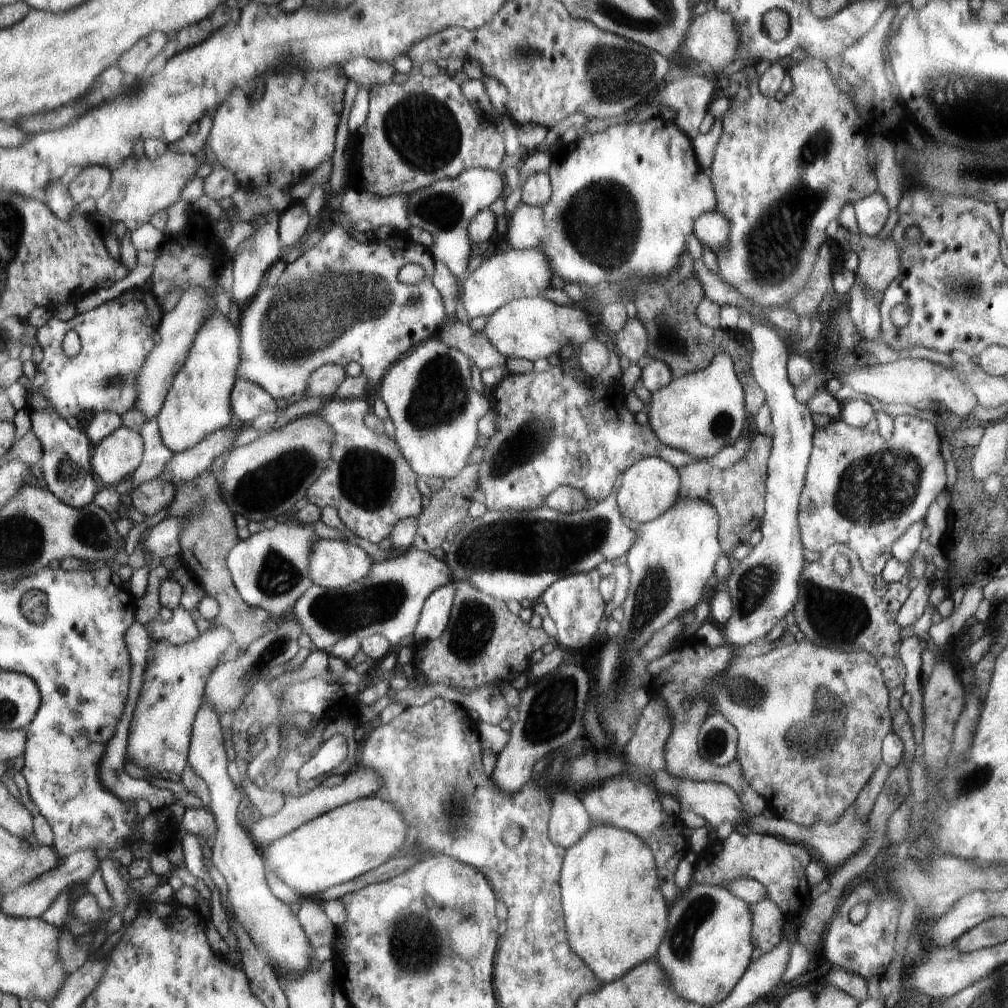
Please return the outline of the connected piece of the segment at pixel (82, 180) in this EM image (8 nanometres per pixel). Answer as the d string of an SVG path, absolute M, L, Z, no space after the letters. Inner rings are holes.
M89 166L82 170L69 184L72 196L77 203L83 203L88 199L99 201L106 190L112 186L112 172L110 167Z

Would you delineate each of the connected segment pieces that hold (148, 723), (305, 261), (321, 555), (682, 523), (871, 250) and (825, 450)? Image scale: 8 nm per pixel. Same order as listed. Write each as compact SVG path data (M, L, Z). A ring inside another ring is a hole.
M213 625L198 640L182 646L157 643L154 659L148 666L144 690L134 712L136 717L131 728L130 760L147 772L154 769L164 774L171 772L183 776L189 765L193 730L206 702L209 680L233 644L231 628L220 625Z
M340 221L335 222L325 232L318 246L286 265L275 286L268 286L265 282L257 295L242 308L239 326L241 364L237 378L255 382L269 392L275 401L283 397L291 405L302 402L302 398L306 397L314 370L327 364L345 367L354 360L360 364L361 375L365 378L365 396L372 398L389 372L388 368L396 364L396 360L400 361L404 352L430 340L430 336L434 336L438 328L443 328L442 324L447 316L444 316L440 292L430 284L432 274L434 262L428 250L424 245L416 244L408 231L399 229L384 240L374 239L362 243L356 241ZM412 262L426 271L424 282L414 286L398 280L400 269Z
M320 539L312 542L311 549L311 579L313 584L326 589L341 589L360 582L373 568L374 559L348 541Z
M678 498L676 504L656 520L642 523L635 529L639 534L637 541L625 556L631 581L622 606L624 619L619 633L602 652L598 668L600 696L596 698L599 719L606 722L606 730L612 734L612 743L622 744L622 749L633 737L637 726L634 708L631 707L634 706L634 691L640 687L646 689L653 679L646 667L648 661L638 650L649 644L658 629L700 602L706 580L716 574L718 557L727 557L739 563L752 551L753 546L747 542L732 546L726 552L720 543L719 522L717 510L704 499Z
M862 233L858 240L852 240L852 246L859 256L856 279L880 297L899 273L901 254L898 247L891 237L882 239Z
M898 415L894 421L893 434L888 440L880 436L876 418L863 427L848 426L838 418L825 427L816 428L804 492L800 496L798 520L806 550L824 553L842 543L858 555L862 568L875 576L880 576L884 565L892 558L890 546L909 526L926 518L928 508L948 482L947 464L940 454L935 424L915 415Z

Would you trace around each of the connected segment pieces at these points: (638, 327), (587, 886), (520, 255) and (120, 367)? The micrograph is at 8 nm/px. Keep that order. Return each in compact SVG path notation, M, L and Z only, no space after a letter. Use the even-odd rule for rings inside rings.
M638 317L628 319L622 330L613 336L614 343L622 356L629 358L630 364L635 364L637 358L647 352L647 330Z
M591 822L586 834L566 849L561 874L570 946L598 978L612 982L656 956L666 934L668 908L658 888L653 850L638 835Z
M541 246L532 249L511 249L484 259L462 283L462 306L471 320L491 315L511 300L522 297L545 297L551 287L555 268Z
M126 291L124 296L113 298L100 308L80 314L69 321L62 321L54 317L47 321L44 326L39 327L37 340L44 350L45 358L38 364L38 372L45 374L47 378L41 389L66 420L72 416L78 418L86 413L98 414L105 411L114 411L122 415L130 409L137 408L139 404L139 378L152 350L157 347L154 334L161 327L165 312L162 310L161 302L156 302L156 328L154 328L154 326L146 324L146 316L150 310L148 304L144 300L130 298L130 296L132 296L130 291ZM70 330L75 330L82 340L82 351L76 357L68 356L68 352L64 350L64 340L66 340L66 334ZM112 379L118 379L119 385L112 386Z

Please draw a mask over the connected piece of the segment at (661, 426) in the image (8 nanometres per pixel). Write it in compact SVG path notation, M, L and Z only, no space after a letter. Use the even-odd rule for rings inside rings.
M722 353L701 371L673 378L664 388L651 393L645 411L648 424L666 446L686 451L697 459L709 459L728 444L734 444L744 430L746 409L744 390L733 359Z

